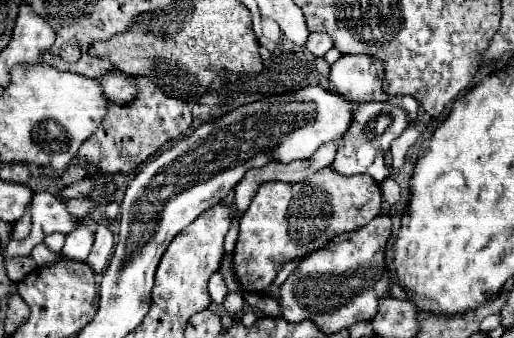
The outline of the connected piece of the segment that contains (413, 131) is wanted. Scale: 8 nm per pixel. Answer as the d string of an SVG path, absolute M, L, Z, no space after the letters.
M414 122L414 124L410 124L410 126L404 130L404 134L400 134L400 136L392 142L390 150L392 150L392 158L394 158L394 162L392 162L392 168L394 168L394 170L400 170L400 168L404 166L404 158L406 158L408 148L416 142L416 138L418 138L424 130L426 130L426 124Z

